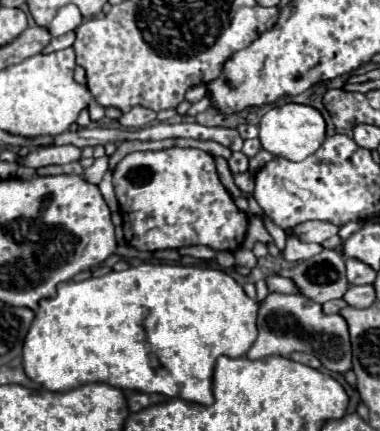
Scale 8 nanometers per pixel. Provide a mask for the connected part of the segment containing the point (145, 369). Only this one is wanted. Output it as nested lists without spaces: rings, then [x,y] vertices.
[[[145,262],[138,267],[130,267],[126,271],[112,271],[102,277],[90,277],[80,283],[74,283],[74,281],[60,283],[56,297],[40,301],[40,309],[38,309],[38,313],[30,325],[30,331],[26,335],[26,341],[24,341],[22,363],[24,363],[26,375],[32,381],[44,385],[48,391],[70,391],[84,383],[106,383],[106,385],[112,385],[118,389],[130,389],[130,391],[142,391],[142,393],[162,393],[169,399],[178,398],[184,399],[184,401],[194,401],[200,405],[212,405],[212,401],[214,401],[212,371],[214,371],[216,359],[220,355],[228,355],[228,357],[246,355],[246,351],[250,349],[250,345],[256,341],[256,335],[258,335],[256,319],[258,319],[258,303],[254,299],[250,299],[244,293],[242,285],[238,285],[228,273],[224,273],[221,269],[204,265],[187,266]]]

